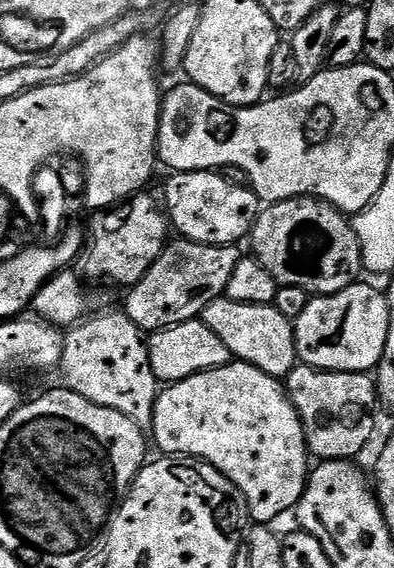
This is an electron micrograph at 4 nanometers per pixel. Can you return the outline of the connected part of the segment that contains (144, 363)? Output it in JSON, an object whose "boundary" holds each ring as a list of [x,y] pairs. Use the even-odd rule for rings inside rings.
{"boundary":[[[101,312],[88,315],[74,323],[65,333],[63,356],[59,373],[62,374],[66,389],[90,400],[100,407],[115,408],[137,427],[146,429],[153,423],[153,408],[159,393],[157,377],[151,371],[149,347],[144,334],[124,312]]]}

